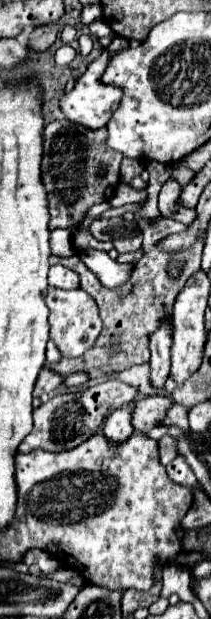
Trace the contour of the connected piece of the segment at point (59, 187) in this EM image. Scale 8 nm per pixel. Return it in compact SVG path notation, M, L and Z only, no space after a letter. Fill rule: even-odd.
M52 121L44 129L44 157L42 157L42 181L48 191L50 201L50 229L70 229L72 245L76 251L84 251L88 247L110 251L112 243L102 243L94 239L88 229L80 229L80 221L86 211L102 201L108 201L120 181L120 161L122 153L108 149L106 145L106 129L84 129L82 125L72 125L70 121ZM98 165L108 165L108 175L98 177Z

